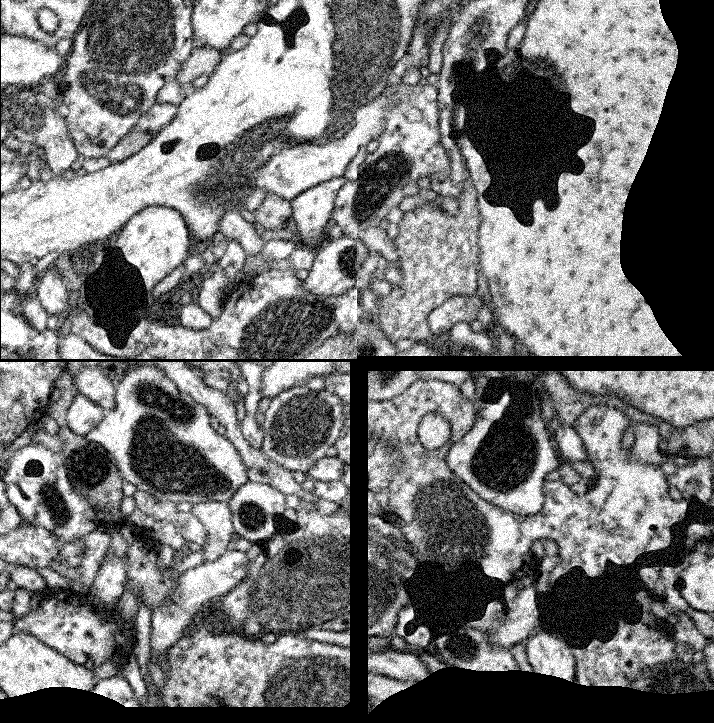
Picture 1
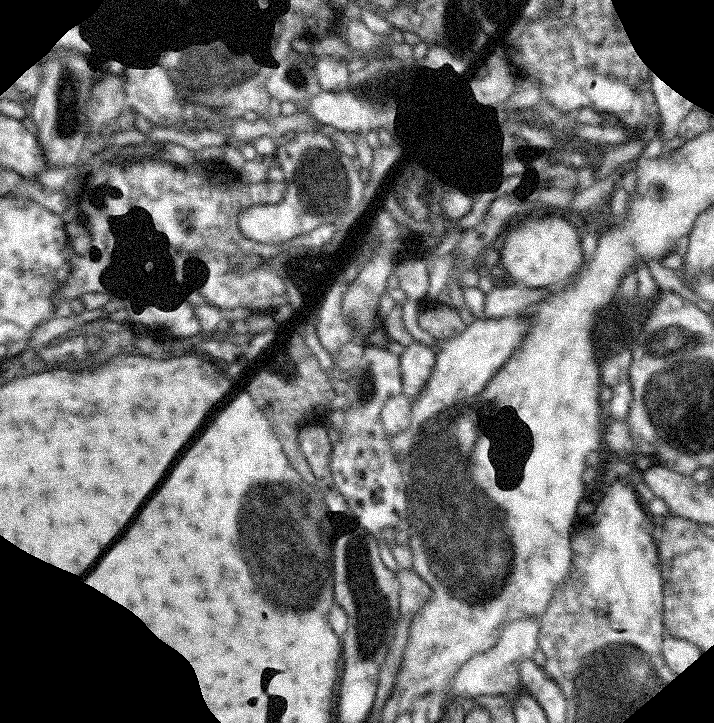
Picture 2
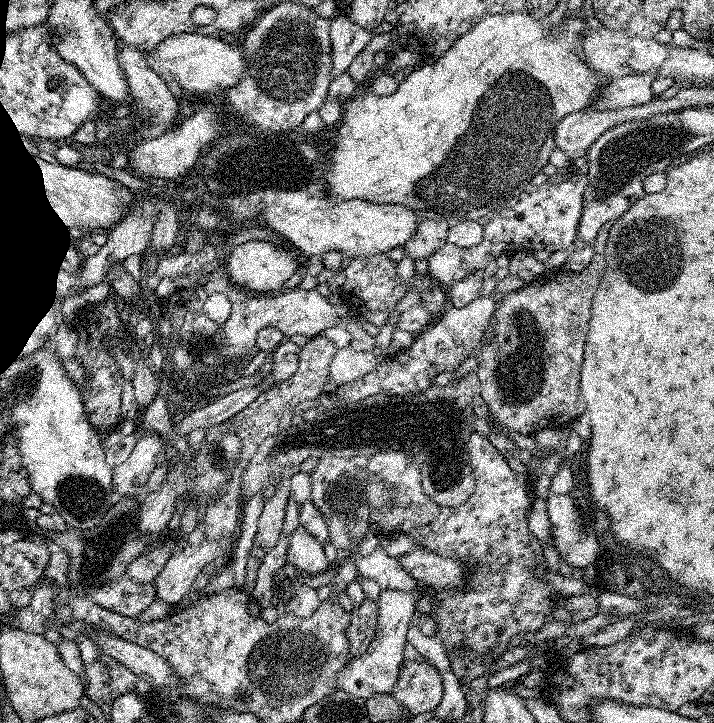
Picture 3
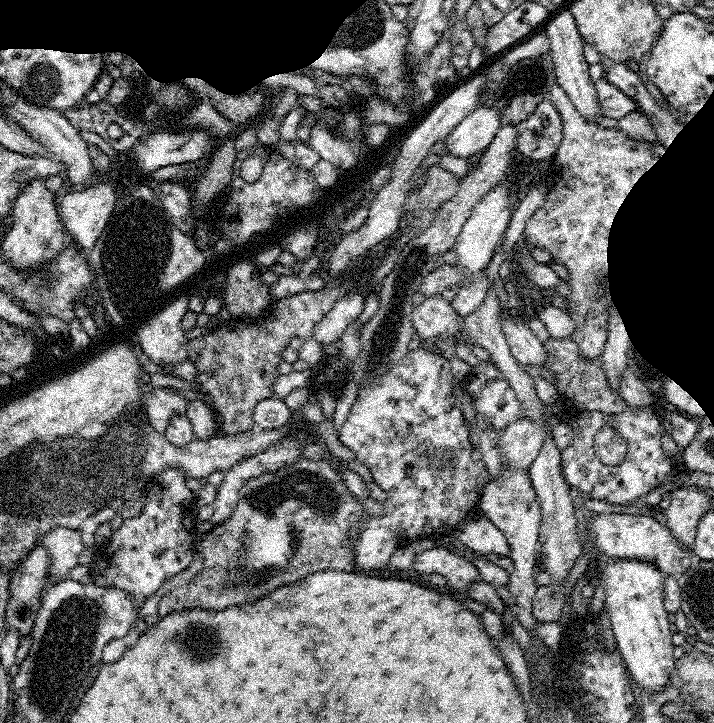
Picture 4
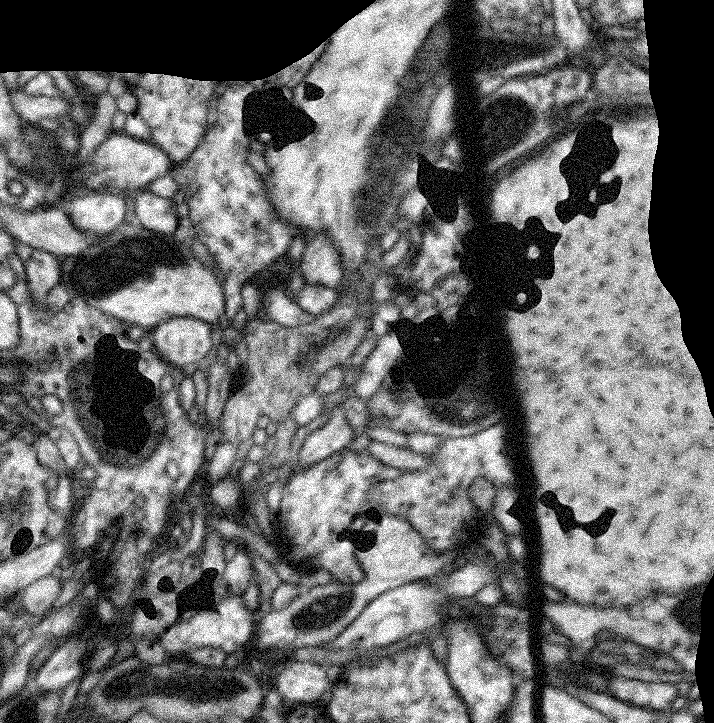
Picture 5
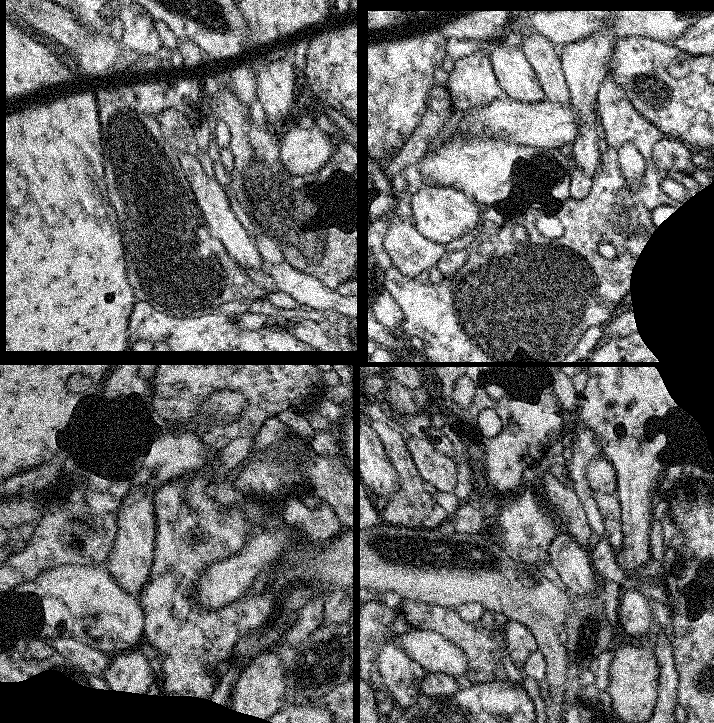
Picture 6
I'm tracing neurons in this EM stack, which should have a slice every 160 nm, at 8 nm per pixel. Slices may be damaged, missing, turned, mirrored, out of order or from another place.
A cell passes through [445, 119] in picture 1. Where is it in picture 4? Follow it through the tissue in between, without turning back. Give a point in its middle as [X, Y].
[75, 622]

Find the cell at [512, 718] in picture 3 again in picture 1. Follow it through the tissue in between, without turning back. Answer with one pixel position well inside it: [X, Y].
[553, 663]

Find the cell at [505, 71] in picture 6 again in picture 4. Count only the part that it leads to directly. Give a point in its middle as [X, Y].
[84, 215]

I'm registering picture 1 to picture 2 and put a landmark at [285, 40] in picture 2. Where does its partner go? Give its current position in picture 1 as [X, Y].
[247, 557]

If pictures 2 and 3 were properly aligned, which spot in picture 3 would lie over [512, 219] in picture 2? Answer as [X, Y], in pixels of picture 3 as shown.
[245, 307]

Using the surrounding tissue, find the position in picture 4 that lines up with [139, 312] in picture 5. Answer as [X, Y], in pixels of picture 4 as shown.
[190, 258]

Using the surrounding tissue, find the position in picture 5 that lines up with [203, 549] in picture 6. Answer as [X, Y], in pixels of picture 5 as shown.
[393, 680]

